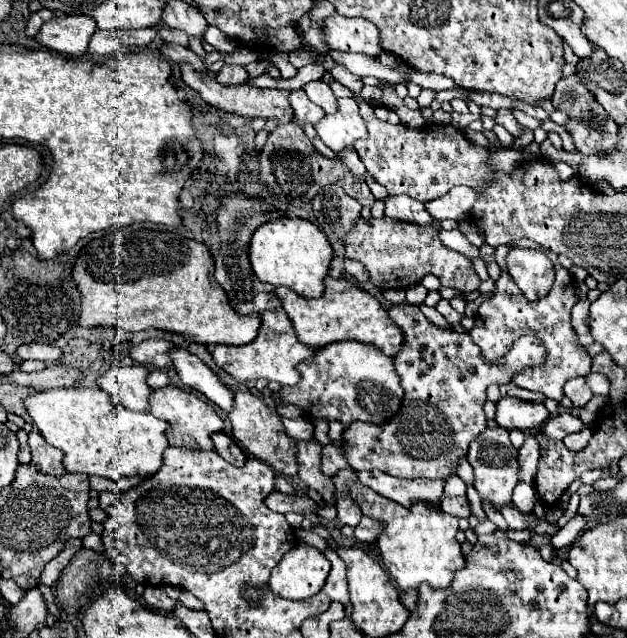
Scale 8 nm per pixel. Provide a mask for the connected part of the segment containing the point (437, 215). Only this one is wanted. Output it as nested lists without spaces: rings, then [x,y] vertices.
[[[453,187],[443,197],[425,203],[425,209],[435,221],[445,221],[445,219],[465,221],[469,219],[469,209],[473,207],[475,199],[477,199],[477,189]]]

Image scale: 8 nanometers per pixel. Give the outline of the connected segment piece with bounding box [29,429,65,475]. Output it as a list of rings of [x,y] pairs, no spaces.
[[[37,429],[29,433],[29,447],[31,447],[31,461],[39,465],[43,473],[53,473],[53,475],[65,473],[65,467],[59,463],[59,449],[49,445]]]

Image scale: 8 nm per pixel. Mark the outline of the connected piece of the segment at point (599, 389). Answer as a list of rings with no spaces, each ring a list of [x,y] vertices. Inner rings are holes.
[[[589,373],[587,375],[587,385],[591,387],[593,395],[609,395],[609,379],[605,375]]]

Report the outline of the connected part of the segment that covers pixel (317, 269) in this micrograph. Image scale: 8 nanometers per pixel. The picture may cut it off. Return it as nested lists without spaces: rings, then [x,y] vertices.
[[[281,217],[261,225],[253,233],[249,259],[259,281],[271,283],[275,287],[285,285],[303,297],[321,297],[325,291],[323,279],[327,277],[329,265],[333,261],[333,249],[325,233],[311,221]]]

